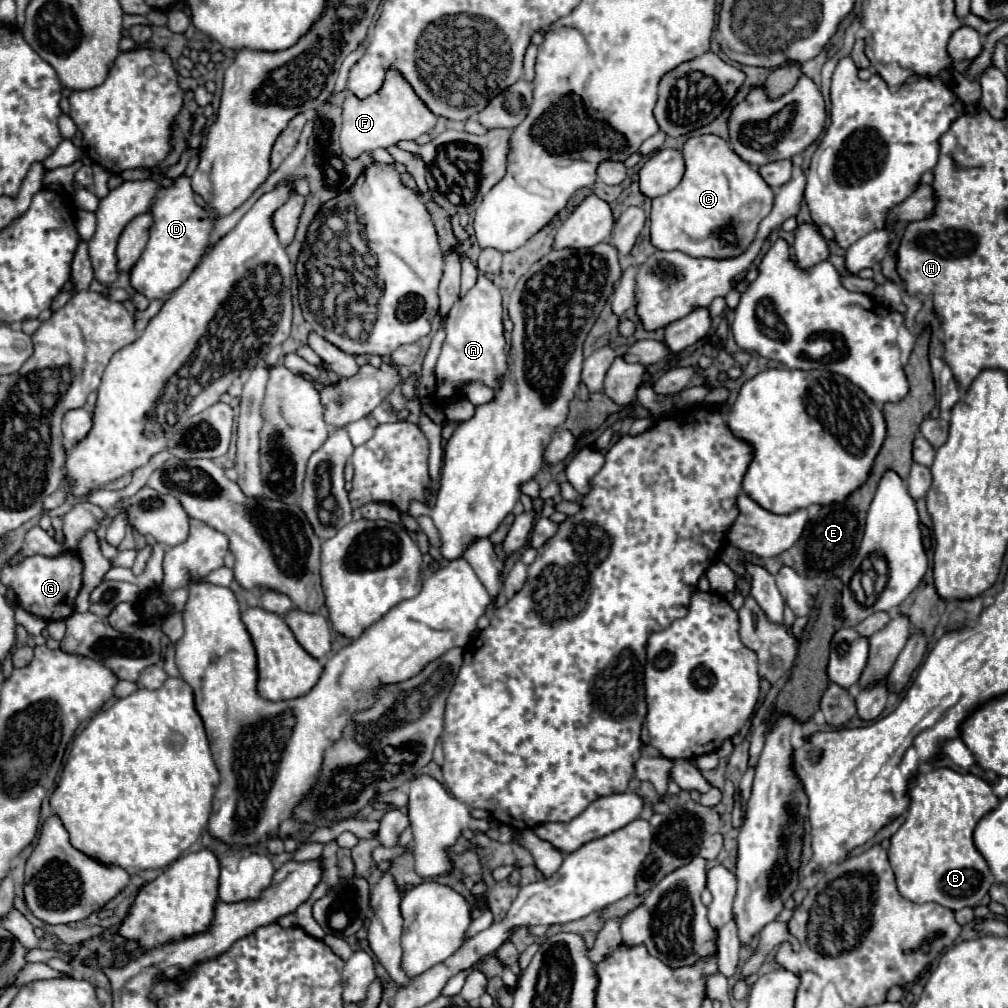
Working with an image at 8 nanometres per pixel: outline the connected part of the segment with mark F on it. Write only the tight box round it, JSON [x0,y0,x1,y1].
[340,67,436,157]

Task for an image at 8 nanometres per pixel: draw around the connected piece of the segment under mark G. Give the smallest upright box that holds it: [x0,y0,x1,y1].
[2,553,82,621]

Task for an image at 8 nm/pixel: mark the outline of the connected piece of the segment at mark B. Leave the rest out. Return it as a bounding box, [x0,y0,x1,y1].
[888,769,998,911]

